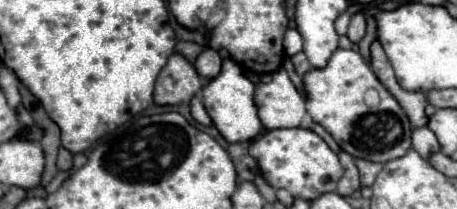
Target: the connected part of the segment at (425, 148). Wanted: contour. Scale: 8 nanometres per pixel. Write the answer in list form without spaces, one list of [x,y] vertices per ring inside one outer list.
[[[419,127],[413,131],[413,149],[423,157],[423,159],[429,159],[433,153],[439,151],[439,143],[433,135],[431,129],[427,127]]]

